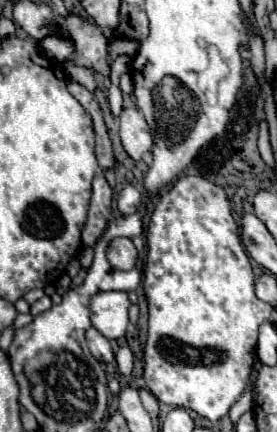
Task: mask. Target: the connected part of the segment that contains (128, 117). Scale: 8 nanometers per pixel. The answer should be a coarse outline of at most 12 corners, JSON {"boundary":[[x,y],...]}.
{"boundary":[[136,107],[120,113],[120,141],[134,161],[152,149]]}

